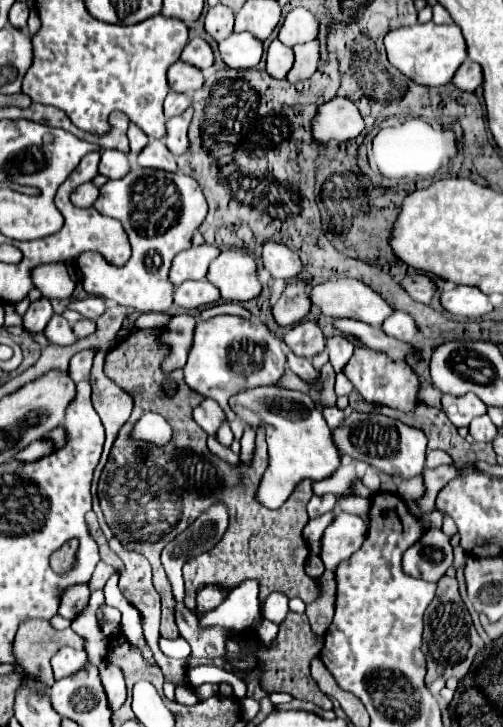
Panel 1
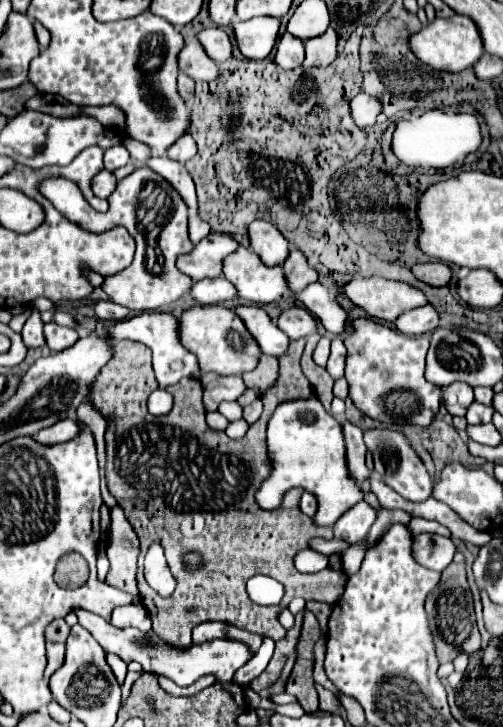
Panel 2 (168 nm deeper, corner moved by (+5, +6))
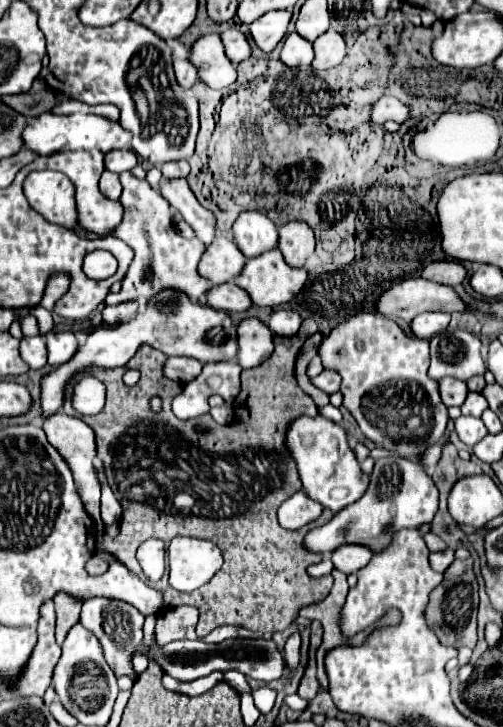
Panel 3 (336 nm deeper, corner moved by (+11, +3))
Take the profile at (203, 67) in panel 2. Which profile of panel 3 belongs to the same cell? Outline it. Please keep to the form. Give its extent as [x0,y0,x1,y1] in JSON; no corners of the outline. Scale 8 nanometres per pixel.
[189,33,237,89]

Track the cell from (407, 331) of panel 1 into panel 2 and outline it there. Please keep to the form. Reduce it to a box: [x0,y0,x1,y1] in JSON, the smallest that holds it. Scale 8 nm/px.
[395,304,439,336]

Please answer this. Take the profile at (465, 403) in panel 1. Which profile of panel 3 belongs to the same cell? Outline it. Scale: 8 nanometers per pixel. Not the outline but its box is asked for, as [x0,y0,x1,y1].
[439,377,467,407]

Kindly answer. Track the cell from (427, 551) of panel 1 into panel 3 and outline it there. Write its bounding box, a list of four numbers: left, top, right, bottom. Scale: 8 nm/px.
[429,549,453,573]

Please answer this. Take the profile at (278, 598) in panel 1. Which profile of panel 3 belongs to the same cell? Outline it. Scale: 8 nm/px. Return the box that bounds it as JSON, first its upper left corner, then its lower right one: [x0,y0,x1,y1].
[283,633,301,669]

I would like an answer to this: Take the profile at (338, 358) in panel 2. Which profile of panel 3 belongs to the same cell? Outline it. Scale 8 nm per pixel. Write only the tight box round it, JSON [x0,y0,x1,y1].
[313,369,341,393]

